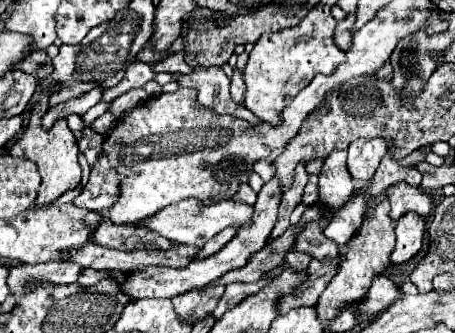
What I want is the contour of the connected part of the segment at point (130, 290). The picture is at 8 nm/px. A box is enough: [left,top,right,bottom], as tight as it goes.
[118,178,282,298]

